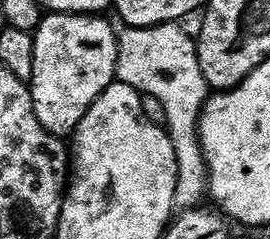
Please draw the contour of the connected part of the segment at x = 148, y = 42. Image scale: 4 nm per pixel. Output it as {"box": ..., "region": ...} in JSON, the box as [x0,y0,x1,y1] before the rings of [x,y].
{"box":[114,23,209,187],"region":[[[164,23],[161,25],[129,25],[118,30],[117,63],[115,64],[114,80],[133,87],[138,93],[153,95],[165,107],[167,120],[165,132],[171,140],[175,156],[175,183],[183,187],[186,181],[206,182],[207,164],[203,158],[203,149],[199,146],[199,113],[209,96],[209,86],[205,75],[201,75],[201,63],[197,63],[195,50],[196,38],[191,37],[182,29],[179,23]]]}

